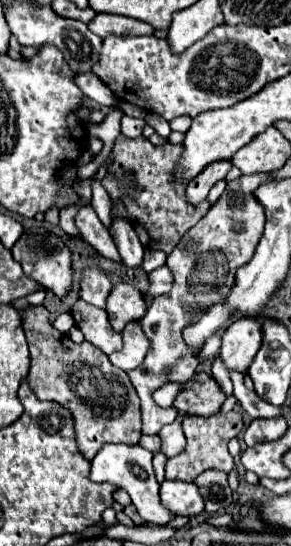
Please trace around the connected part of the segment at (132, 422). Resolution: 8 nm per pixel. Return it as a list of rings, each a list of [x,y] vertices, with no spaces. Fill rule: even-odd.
[[[25,306],[21,316],[31,350],[31,370],[25,382],[39,400],[57,402],[71,412],[81,454],[91,460],[105,442],[137,444],[141,438],[141,408],[127,372],[115,368],[109,356],[93,344],[75,344],[67,334],[55,330],[45,306]]]

